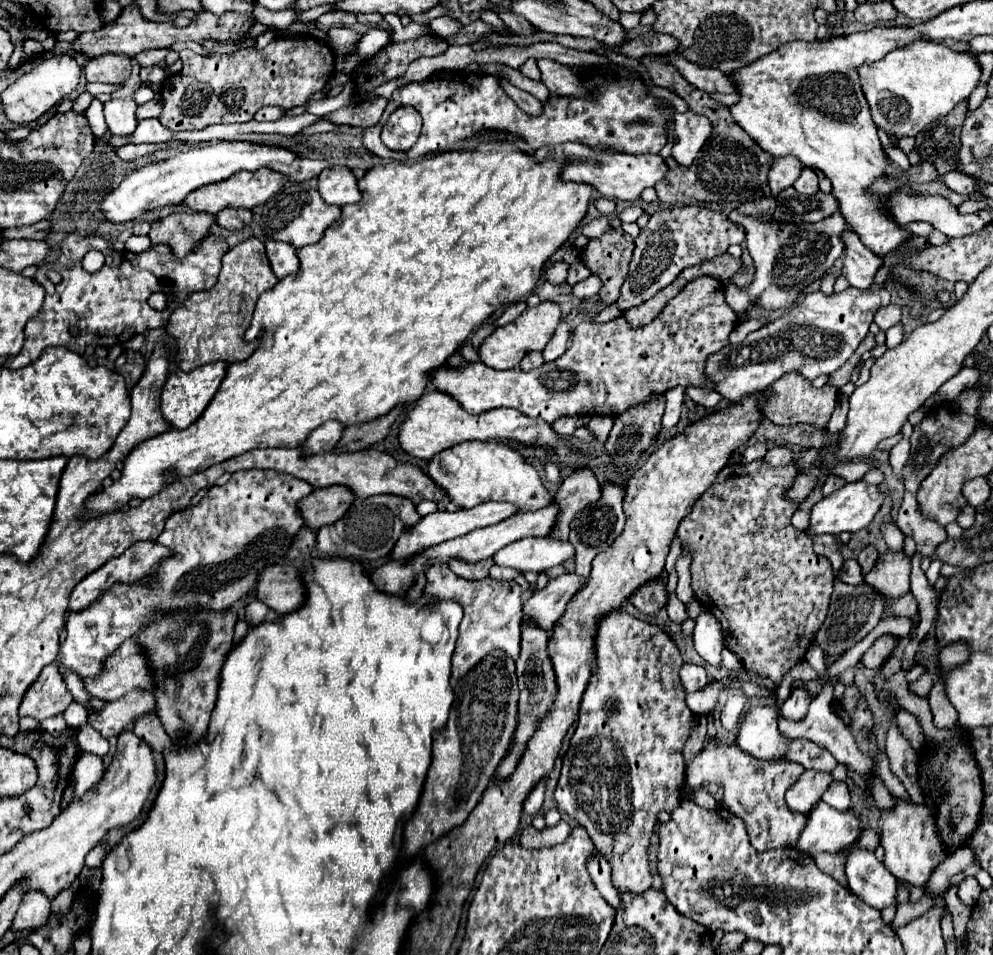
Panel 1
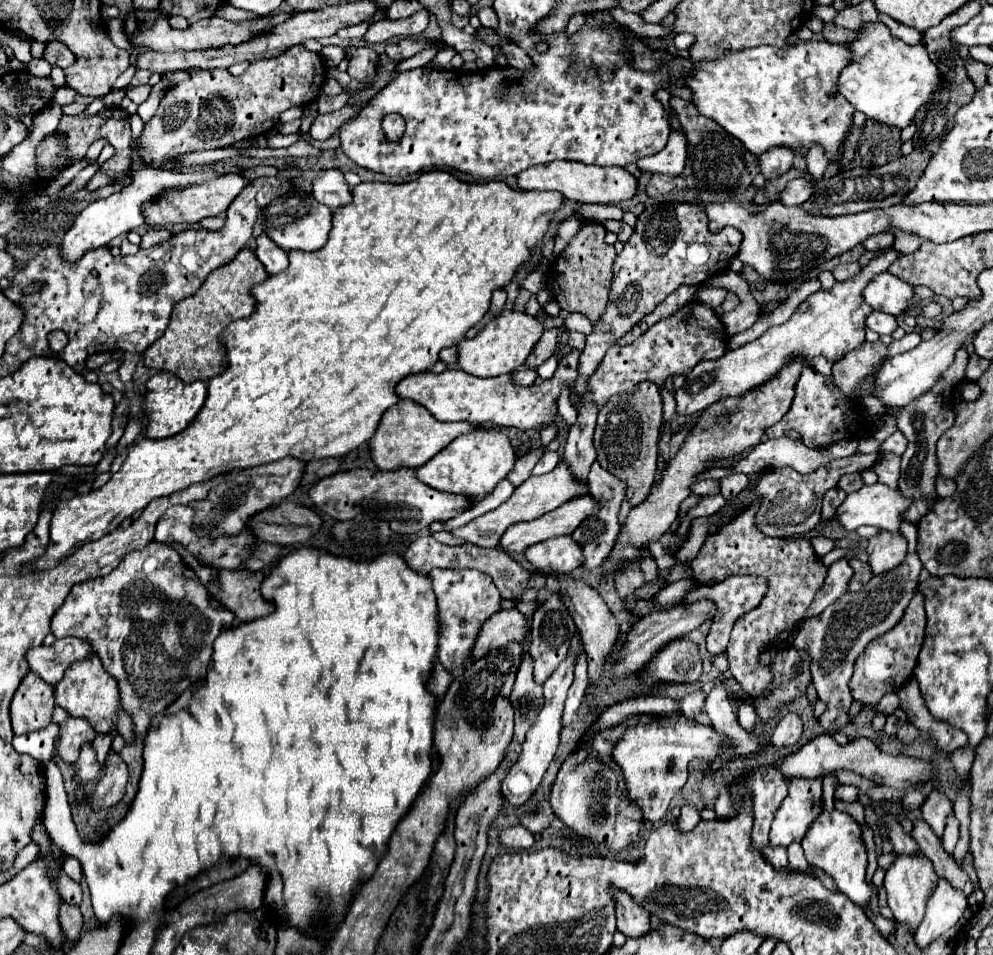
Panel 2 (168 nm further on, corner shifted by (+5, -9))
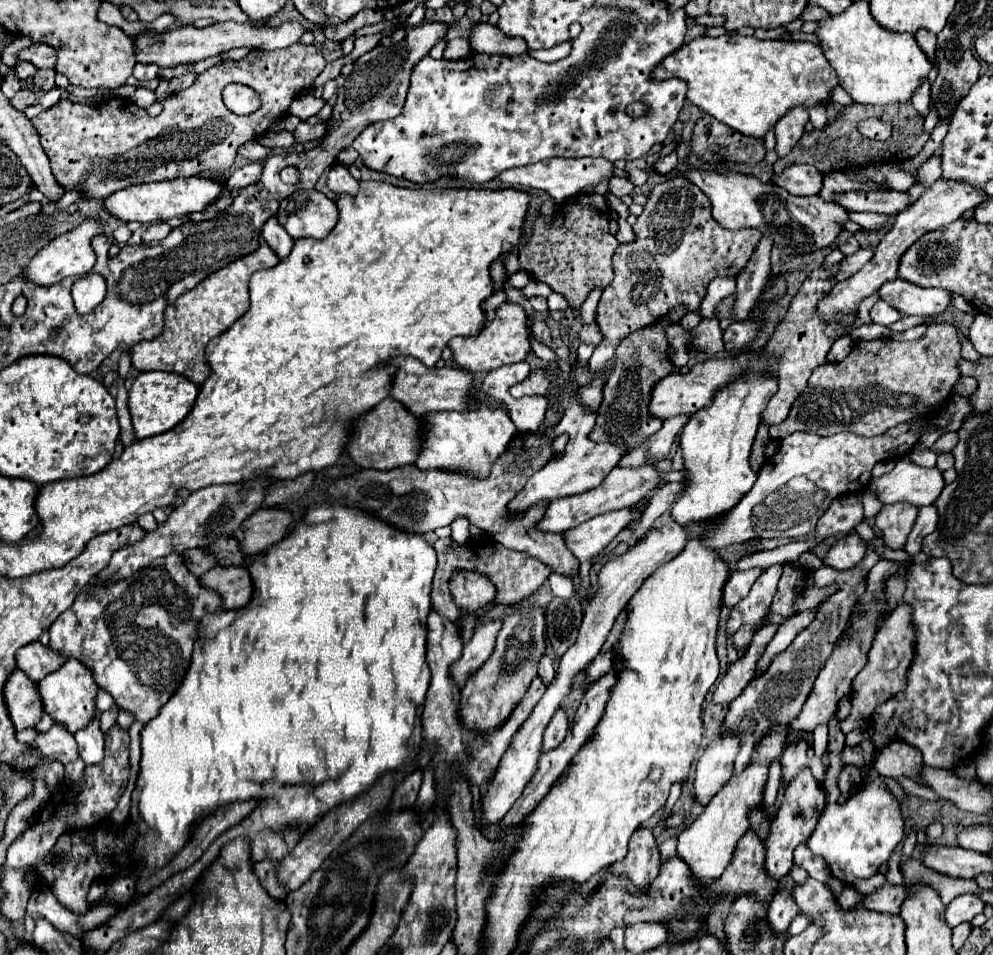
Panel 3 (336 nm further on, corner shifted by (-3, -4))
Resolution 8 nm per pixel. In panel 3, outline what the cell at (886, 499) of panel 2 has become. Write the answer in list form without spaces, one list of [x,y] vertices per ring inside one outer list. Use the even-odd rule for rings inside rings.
[[[909,458],[897,460],[895,468],[881,478],[873,478],[869,488],[877,490],[883,504],[909,502],[915,506],[933,504],[945,486],[943,472],[935,468],[921,468]]]

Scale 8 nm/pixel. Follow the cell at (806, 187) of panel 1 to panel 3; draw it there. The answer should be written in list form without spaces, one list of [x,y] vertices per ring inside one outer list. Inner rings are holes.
[[[791,164],[781,174],[773,174],[773,184],[795,196],[815,196],[823,186],[823,174],[811,164]]]

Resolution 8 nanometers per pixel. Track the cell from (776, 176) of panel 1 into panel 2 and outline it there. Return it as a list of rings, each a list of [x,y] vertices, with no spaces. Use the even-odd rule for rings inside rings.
[[[771,149],[771,153],[763,153],[763,157],[759,157],[759,163],[763,177],[773,181],[793,167],[793,155],[787,153],[787,149]]]

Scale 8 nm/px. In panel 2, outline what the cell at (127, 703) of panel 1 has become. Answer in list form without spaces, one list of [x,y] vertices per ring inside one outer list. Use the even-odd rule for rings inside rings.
[[[71,717],[65,723],[61,723],[57,755],[63,761],[67,761],[67,763],[73,765],[77,761],[77,757],[79,757],[81,747],[93,743],[95,737],[97,737],[97,731],[95,731],[95,727],[87,719]]]

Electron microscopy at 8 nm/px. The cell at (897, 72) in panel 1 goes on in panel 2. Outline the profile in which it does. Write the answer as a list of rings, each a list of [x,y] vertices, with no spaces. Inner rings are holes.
[[[867,23],[857,41],[849,43],[849,47],[855,57],[839,77],[839,93],[873,121],[905,129],[913,123],[917,111],[927,105],[945,83],[941,71],[929,59],[927,49],[921,43],[907,45],[879,23]]]

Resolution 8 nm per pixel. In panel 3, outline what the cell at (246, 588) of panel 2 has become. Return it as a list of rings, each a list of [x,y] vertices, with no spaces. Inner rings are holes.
[[[215,566],[199,578],[199,584],[215,590],[227,610],[243,608],[253,592],[251,576],[243,566]]]

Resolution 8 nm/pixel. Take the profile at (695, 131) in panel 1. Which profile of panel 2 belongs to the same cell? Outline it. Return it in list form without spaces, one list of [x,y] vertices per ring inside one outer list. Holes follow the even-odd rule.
[[[671,129],[669,141],[663,151],[659,151],[653,157],[647,157],[643,161],[637,161],[639,169],[647,173],[663,173],[663,175],[681,175],[685,169],[687,159],[687,137],[683,131]]]

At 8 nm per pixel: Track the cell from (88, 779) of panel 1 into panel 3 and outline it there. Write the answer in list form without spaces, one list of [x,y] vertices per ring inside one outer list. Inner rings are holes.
[[[93,718],[85,728],[75,732],[75,740],[79,744],[81,760],[91,766],[103,762],[103,734],[99,730],[99,720]]]

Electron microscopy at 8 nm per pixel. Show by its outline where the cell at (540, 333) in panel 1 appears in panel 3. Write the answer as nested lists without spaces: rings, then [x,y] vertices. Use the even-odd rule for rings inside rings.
[[[501,304],[495,312],[495,320],[485,324],[477,338],[451,338],[449,348],[453,352],[453,360],[459,364],[459,368],[467,372],[491,372],[505,364],[523,362],[527,354],[531,352],[531,344],[527,340],[527,322],[525,322],[525,310],[519,304]]]

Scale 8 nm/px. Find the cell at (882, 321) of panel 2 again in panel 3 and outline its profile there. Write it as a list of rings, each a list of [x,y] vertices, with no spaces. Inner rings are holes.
[[[883,300],[875,302],[875,306],[871,308],[871,320],[873,320],[875,324],[889,326],[889,324],[897,322],[901,316],[903,316],[903,314],[899,314],[895,308],[891,308],[891,306],[889,306],[887,302],[883,302]]]

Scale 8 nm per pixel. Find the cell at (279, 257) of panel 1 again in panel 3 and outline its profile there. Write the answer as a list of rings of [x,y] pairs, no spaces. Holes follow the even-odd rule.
[[[275,216],[265,222],[261,234],[263,234],[263,238],[267,240],[267,244],[273,248],[273,252],[275,252],[281,260],[283,260],[285,256],[289,256],[295,240],[285,232],[283,226],[279,226],[279,220],[275,220]]]

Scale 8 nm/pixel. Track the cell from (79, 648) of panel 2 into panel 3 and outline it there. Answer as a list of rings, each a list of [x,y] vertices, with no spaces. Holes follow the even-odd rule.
[[[31,642],[19,648],[15,654],[17,670],[23,670],[33,682],[39,682],[43,676],[55,672],[55,668],[59,668],[63,662],[63,656],[57,656],[57,652],[51,652],[39,642]]]

